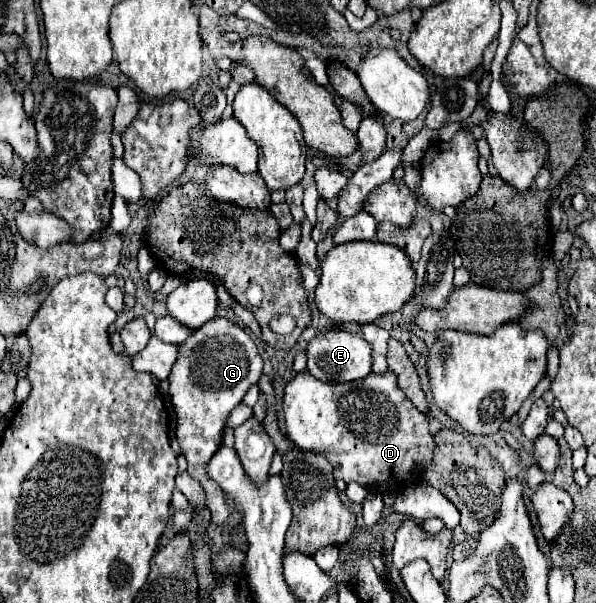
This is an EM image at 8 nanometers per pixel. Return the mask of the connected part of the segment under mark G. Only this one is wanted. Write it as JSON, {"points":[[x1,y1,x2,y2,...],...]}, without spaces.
{"points":[[215,318,205,322,195,336,187,338,179,346,179,358,169,374,169,394,177,414,177,440,189,462,189,476,199,480,207,492,207,508,211,512,213,526,227,524,231,512,223,490,209,478,207,464,223,444,227,416,243,400,245,392,257,384,261,372,263,360,251,336,235,322]]}

